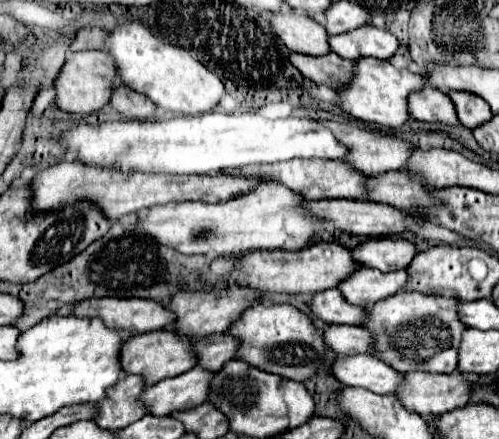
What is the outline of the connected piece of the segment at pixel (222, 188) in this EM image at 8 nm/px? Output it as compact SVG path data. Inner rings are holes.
M78 159L70 163L58 163L40 171L34 179L34 207L38 211L58 209L60 205L74 203L74 199L92 199L110 219L120 219L130 215L142 207L164 205L170 201L206 201L206 203L220 203L234 199L238 195L246 195L254 191L264 179L260 177L244 177L244 175L160 175L160 173L144 173L144 171L120 171L120 169L104 169L86 165Z

